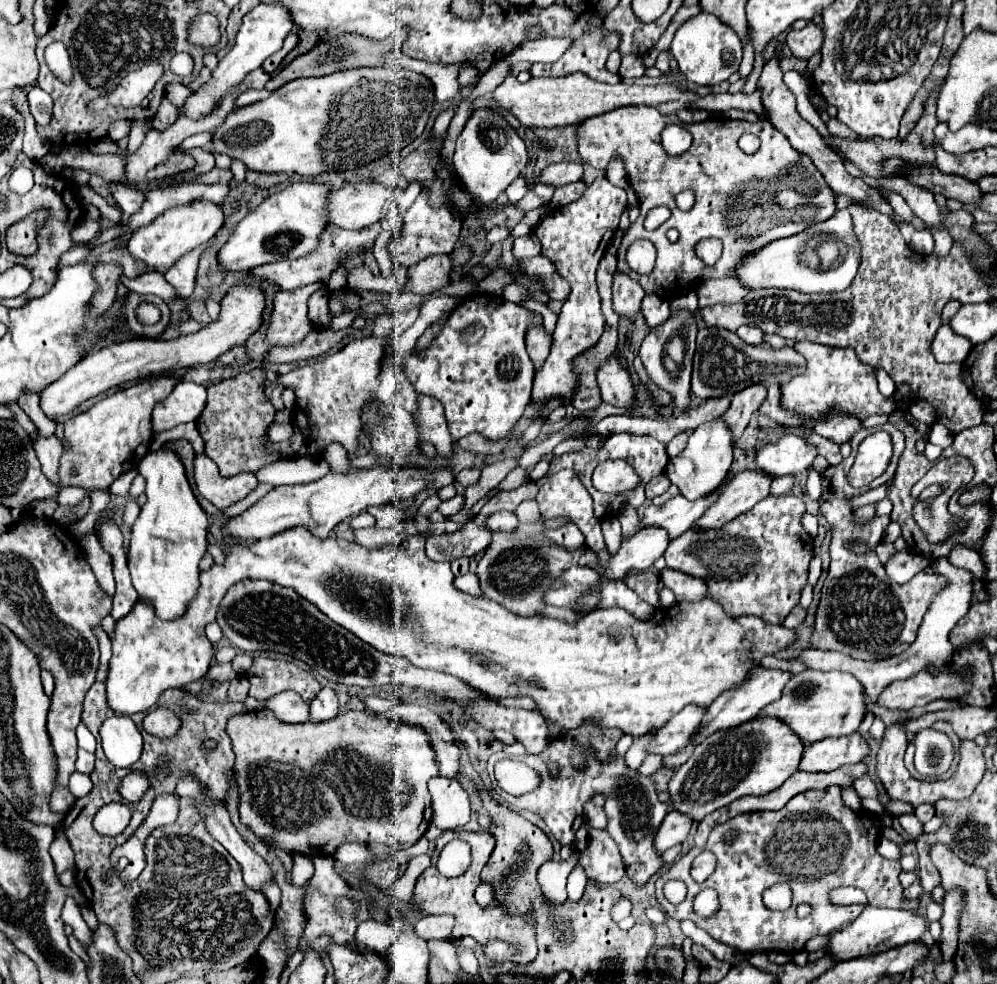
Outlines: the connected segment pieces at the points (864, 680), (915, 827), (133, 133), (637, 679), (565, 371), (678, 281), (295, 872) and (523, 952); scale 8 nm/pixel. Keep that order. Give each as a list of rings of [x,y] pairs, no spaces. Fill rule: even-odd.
[[[937,558],[931,562],[931,568],[937,570],[939,574],[943,574],[949,584],[945,588],[941,588],[941,592],[937,592],[937,596],[933,598],[933,604],[929,606],[929,612],[925,614],[917,640],[899,656],[895,658],[883,658],[883,660],[871,660],[871,662],[863,662],[863,660],[853,660],[841,652],[825,652],[825,650],[805,650],[801,654],[799,660],[803,660],[809,668],[815,670],[841,670],[841,672],[849,672],[853,676],[857,676],[857,680],[865,686],[865,692],[875,700],[883,688],[887,688],[891,682],[901,680],[901,678],[911,678],[913,674],[925,670],[927,664],[935,664],[935,666],[943,666],[951,660],[953,654],[953,644],[949,642],[949,632],[955,628],[955,624],[969,612],[971,608],[971,600],[973,600],[973,574],[969,570],[961,570],[955,568],[953,564],[949,564],[949,560],[945,558]]]
[[[909,812],[909,814],[901,814],[897,820],[899,820],[899,824],[905,828],[905,832],[907,832],[913,840],[917,840],[917,838],[923,834],[923,828],[919,826],[919,820],[915,818],[913,812]]]
[[[133,121],[129,132],[127,150],[129,154],[135,152],[143,141],[145,134],[152,127],[152,121]]]
[[[291,528],[249,546],[227,546],[225,554],[227,562],[223,566],[215,564],[211,570],[201,572],[199,594],[189,604],[183,618],[173,622],[159,620],[153,608],[145,600],[139,600],[133,610],[119,620],[113,638],[111,670],[105,682],[107,704],[113,712],[125,716],[149,712],[165,690],[183,688],[207,674],[213,660],[213,646],[205,636],[205,626],[215,620],[225,592],[245,578],[263,578],[297,590],[297,594],[313,602],[333,622],[379,652],[403,656],[415,666],[423,664],[419,668],[457,676],[495,698],[529,696],[549,720],[567,730],[579,728],[589,720],[605,730],[617,728],[623,734],[627,730],[633,737],[642,736],[671,720],[671,716],[681,712],[687,704],[709,706],[721,692],[743,684],[749,672],[761,666],[765,654],[775,654],[795,642],[795,630],[765,624],[757,616],[733,618],[713,598],[661,608],[653,614],[653,620],[637,620],[623,608],[599,608],[597,612],[581,616],[575,624],[539,616],[525,618],[501,608],[501,604],[489,598],[475,598],[457,590],[449,564],[429,560],[425,556],[425,538],[419,534],[405,536],[405,546],[387,544],[381,548],[365,548],[341,538],[319,540],[305,532],[305,528]]]
[[[605,177],[597,178],[587,187],[583,197],[577,202],[547,216],[535,228],[535,236],[543,244],[543,256],[547,256],[555,264],[557,272],[571,284],[571,294],[565,300],[557,320],[551,354],[541,366],[541,370],[535,374],[533,398],[531,398],[531,402],[537,408],[533,416],[535,420],[547,420],[543,408],[549,404],[551,398],[559,398],[563,406],[571,404],[579,386],[579,376],[573,366],[573,358],[593,348],[605,332],[607,322],[601,312],[601,296],[595,284],[597,264],[603,258],[603,254],[597,254],[597,250],[599,246],[601,248],[607,246],[611,236],[617,232],[619,218],[625,212],[625,208],[627,208],[625,190],[609,184],[609,180]]]
[[[627,106],[589,118],[579,126],[579,156],[583,162],[605,170],[611,156],[621,154],[627,168],[627,178],[637,192],[640,214],[621,242],[617,270],[637,280],[645,294],[669,298],[669,294],[683,294],[687,286],[697,280],[733,276],[735,264],[745,254],[751,254],[777,238],[793,236],[815,222],[829,220],[835,214],[835,196],[821,172],[815,168],[809,156],[793,150],[789,140],[767,120],[745,122],[719,116],[705,122],[687,124],[689,132],[693,134],[693,146],[679,156],[665,154],[659,142],[659,134],[669,122],[679,120],[677,116],[659,114],[649,106]],[[743,132],[751,132],[761,140],[761,148],[753,156],[743,154],[737,146],[737,138]],[[684,190],[691,190],[695,194],[695,204],[687,212],[679,210],[675,204],[676,195]],[[645,206],[671,208],[673,214],[671,220],[667,220],[668,227],[647,232],[643,224],[651,208]],[[671,228],[676,228],[681,234],[677,244],[667,240],[666,232]],[[699,238],[721,238],[725,248],[715,266],[707,266],[695,256],[693,248]],[[635,240],[651,240],[657,250],[657,262],[651,274],[637,274],[627,266],[625,254],[629,244]]]
[[[301,853],[293,855],[294,865],[291,872],[292,883],[303,886],[313,875],[312,857]]]
[[[431,826],[427,832],[425,832],[425,838],[429,842],[435,842],[435,850],[433,850],[433,864],[437,862],[439,858],[439,852],[443,850],[443,846],[451,840],[465,840],[469,846],[471,846],[471,866],[467,868],[465,874],[457,876],[457,878],[445,878],[441,876],[435,866],[431,866],[429,870],[423,872],[421,876],[421,886],[415,888],[415,904],[423,908],[423,912],[427,914],[451,914],[455,916],[457,924],[455,924],[455,932],[453,936],[455,938],[461,938],[461,936],[473,936],[479,944],[487,944],[489,940],[501,940],[501,942],[507,942],[511,948],[513,948],[513,954],[509,956],[509,962],[515,962],[515,964],[531,964],[537,956],[537,944],[535,944],[535,928],[533,924],[529,924],[525,918],[519,918],[519,916],[509,916],[507,910],[501,906],[493,906],[493,908],[481,908],[473,894],[475,894],[475,888],[479,886],[479,874],[481,874],[481,868],[483,864],[489,860],[493,848],[495,848],[495,838],[491,832],[455,832],[455,830],[439,830],[435,826]]]

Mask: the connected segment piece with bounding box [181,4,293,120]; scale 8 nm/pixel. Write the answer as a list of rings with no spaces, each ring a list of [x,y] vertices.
[[[259,4],[259,6],[255,6],[243,18],[243,24],[241,24],[241,28],[237,32],[235,46],[229,50],[229,54],[223,60],[219,60],[217,68],[211,74],[211,80],[207,84],[203,84],[197,92],[193,92],[185,100],[181,116],[187,116],[191,120],[201,120],[207,114],[211,114],[231,90],[239,88],[239,84],[245,80],[245,76],[249,72],[261,68],[261,64],[267,60],[267,56],[277,52],[283,46],[283,40],[291,32],[291,26],[293,26],[291,14],[283,6],[277,6],[277,4],[275,6],[273,4]]]

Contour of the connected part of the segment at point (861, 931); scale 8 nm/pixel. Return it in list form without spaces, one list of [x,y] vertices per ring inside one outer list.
[[[867,906],[855,922],[833,932],[829,936],[827,944],[823,948],[819,948],[815,954],[817,954],[817,958],[831,956],[835,962],[873,956],[873,954],[879,954],[883,950],[889,950],[889,948],[895,948],[895,946],[901,946],[907,942],[915,942],[921,938],[923,932],[925,932],[925,922],[919,914],[911,914],[911,912],[899,909]]]

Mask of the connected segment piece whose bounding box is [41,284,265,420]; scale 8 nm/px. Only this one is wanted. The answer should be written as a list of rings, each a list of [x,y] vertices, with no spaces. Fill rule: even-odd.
[[[233,286],[229,288],[227,296],[221,302],[221,316],[217,322],[211,322],[197,334],[179,336],[175,340],[151,340],[151,338],[137,338],[137,340],[123,340],[117,344],[109,344],[87,358],[83,358],[75,368],[71,368],[65,376],[61,376],[55,384],[47,386],[41,392],[41,410],[49,420],[57,420],[73,412],[79,404],[89,398],[103,394],[109,388],[115,388],[123,382],[159,376],[163,372],[179,372],[191,370],[205,364],[215,362],[221,354],[231,350],[233,346],[243,344],[259,326],[261,316],[265,310],[265,294],[257,286]]]

